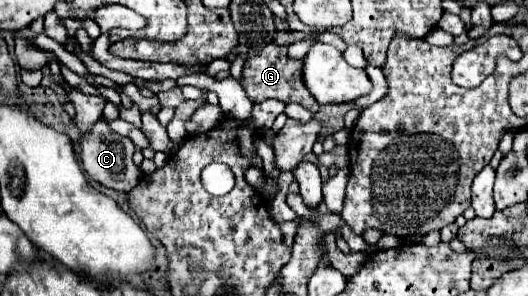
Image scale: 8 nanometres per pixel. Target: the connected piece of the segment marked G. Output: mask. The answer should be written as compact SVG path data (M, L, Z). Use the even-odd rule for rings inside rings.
M273 44L265 46L263 50L257 52L255 58L251 58L251 52L249 52L245 68L243 68L241 84L253 102L277 98L281 102L297 102L311 112L319 110L317 100L309 94L309 90L305 88L305 84L301 80L301 60L289 60L285 46L273 46Z

